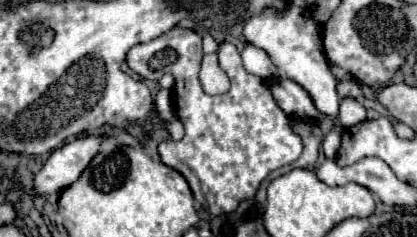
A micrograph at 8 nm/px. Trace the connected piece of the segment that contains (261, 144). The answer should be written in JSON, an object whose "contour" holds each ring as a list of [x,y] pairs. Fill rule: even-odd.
{"contour":[[[176,26],[150,42],[134,46],[126,60],[128,66],[142,78],[156,80],[166,72],[174,76],[174,108],[186,134],[178,142],[160,142],[158,154],[164,164],[186,178],[194,198],[212,216],[234,212],[242,200],[254,198],[260,182],[272,170],[292,164],[302,154],[302,140],[292,128],[292,118],[286,116],[276,104],[266,80],[244,70],[240,52],[232,42],[222,42],[218,48],[220,68],[230,80],[230,90],[218,96],[210,96],[202,90],[198,78],[202,62],[202,36],[196,30]],[[164,48],[168,52],[160,52]]]}

